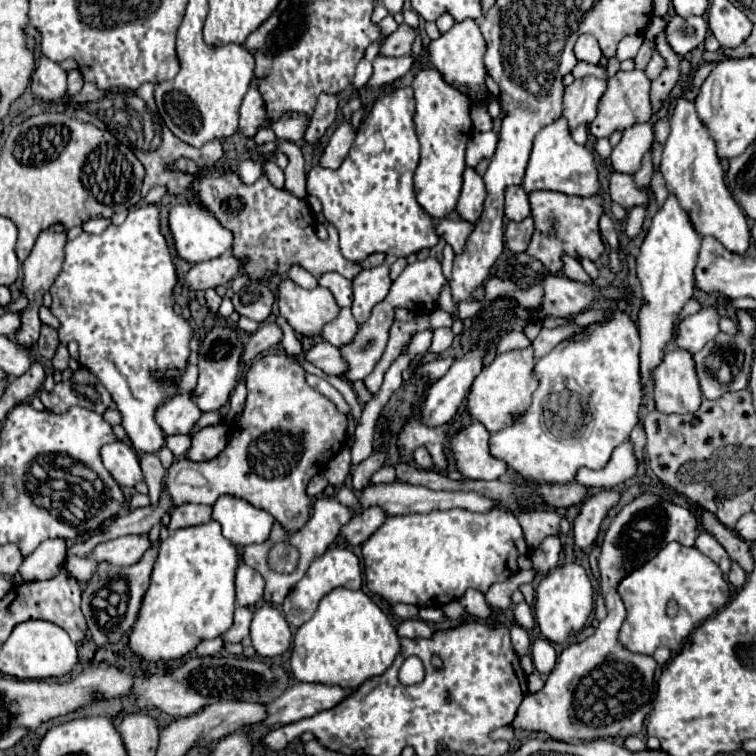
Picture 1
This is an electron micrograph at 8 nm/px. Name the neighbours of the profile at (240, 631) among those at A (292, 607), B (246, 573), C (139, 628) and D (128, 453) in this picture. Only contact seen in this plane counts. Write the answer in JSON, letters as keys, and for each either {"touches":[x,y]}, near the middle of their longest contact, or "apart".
{"A":"apart","B":{"touches":[245,607]},"C":{"touches":[231,624]},"D":"apart"}

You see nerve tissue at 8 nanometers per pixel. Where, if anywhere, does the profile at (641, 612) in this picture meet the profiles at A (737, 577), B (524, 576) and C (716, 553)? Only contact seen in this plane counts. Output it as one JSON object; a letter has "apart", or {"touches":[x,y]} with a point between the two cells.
{"A":{"touches":[728,583]},"B":"apart","C":{"touches":[711,559]}}

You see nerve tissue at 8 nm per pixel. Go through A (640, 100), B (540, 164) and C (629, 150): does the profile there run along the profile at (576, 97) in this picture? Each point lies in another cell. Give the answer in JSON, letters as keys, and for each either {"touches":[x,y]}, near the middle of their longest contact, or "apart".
{"A":{"touches":[599,101]},"B":{"touches":[567,123]},"C":"apart"}

